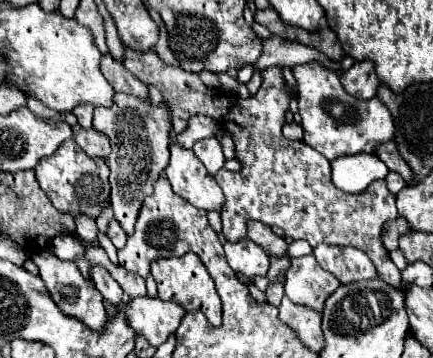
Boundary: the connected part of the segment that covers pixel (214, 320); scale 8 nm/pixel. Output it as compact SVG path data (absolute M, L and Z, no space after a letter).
M183 254L179 258L161 258L161 260L153 260L151 262L151 274L157 282L157 290L159 290L159 298L161 300L171 300L175 304L179 304L185 312L191 310L201 310L207 320L213 326L221 326L221 316L223 316L223 306L221 306L221 298L215 290L215 282L209 276L207 268L203 266L201 258L197 254Z

